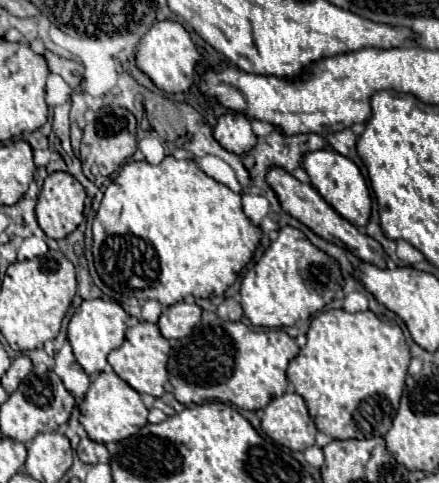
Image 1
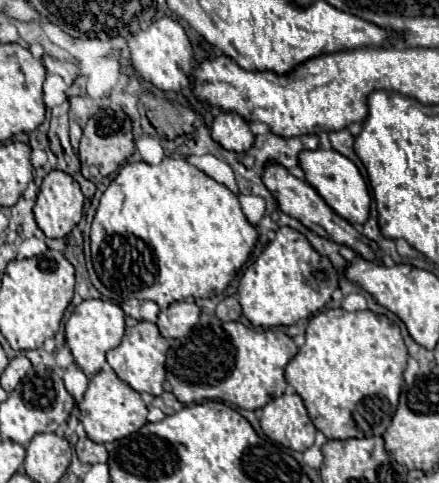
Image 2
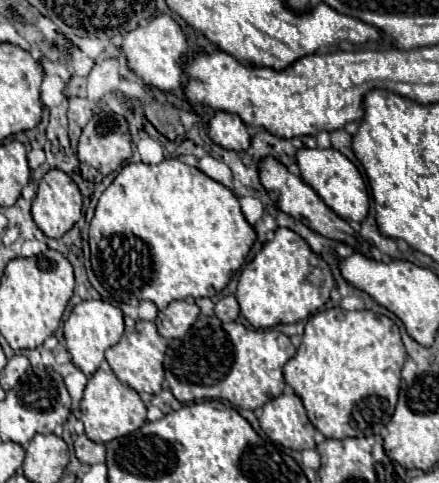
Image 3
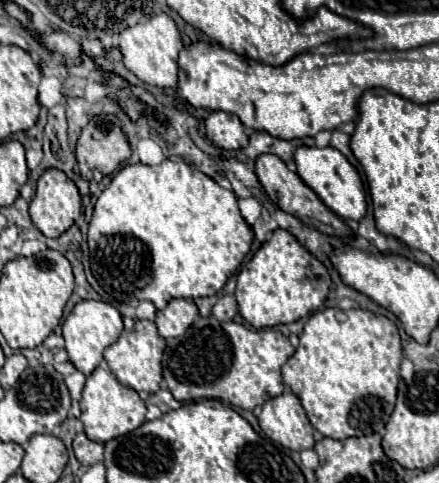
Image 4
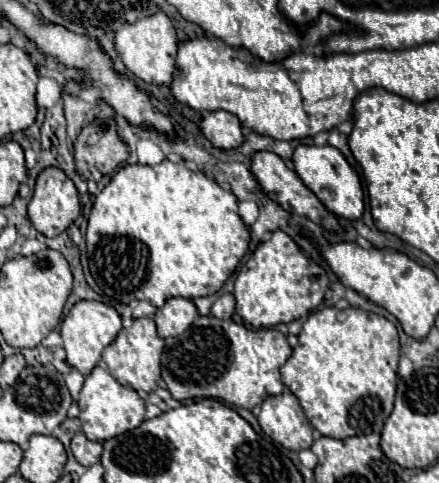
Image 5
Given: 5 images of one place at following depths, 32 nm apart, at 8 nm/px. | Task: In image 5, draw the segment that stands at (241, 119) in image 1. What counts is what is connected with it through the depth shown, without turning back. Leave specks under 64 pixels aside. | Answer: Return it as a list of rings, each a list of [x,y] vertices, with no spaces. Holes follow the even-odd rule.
[[[224,110],[206,114],[202,120],[202,132],[216,148],[222,150],[238,148],[244,142],[240,120]]]

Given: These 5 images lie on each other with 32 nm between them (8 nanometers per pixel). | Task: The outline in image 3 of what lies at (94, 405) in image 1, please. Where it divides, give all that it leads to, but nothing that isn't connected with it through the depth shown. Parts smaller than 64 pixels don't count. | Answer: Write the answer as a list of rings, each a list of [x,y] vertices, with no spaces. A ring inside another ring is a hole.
[[[98,368],[88,380],[84,398],[80,400],[80,414],[86,436],[100,444],[128,436],[130,432],[136,432],[146,424],[146,404],[138,396],[138,392],[128,388],[128,384],[122,384],[112,370],[104,368]]]

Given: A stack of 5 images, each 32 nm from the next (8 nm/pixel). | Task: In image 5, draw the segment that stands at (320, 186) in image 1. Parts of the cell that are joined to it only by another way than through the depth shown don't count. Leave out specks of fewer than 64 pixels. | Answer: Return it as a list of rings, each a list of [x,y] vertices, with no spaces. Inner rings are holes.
[[[300,144],[292,156],[296,174],[302,182],[318,196],[318,200],[338,218],[346,218],[356,222],[364,214],[364,190],[356,170],[348,164],[348,160],[334,146],[306,146]]]

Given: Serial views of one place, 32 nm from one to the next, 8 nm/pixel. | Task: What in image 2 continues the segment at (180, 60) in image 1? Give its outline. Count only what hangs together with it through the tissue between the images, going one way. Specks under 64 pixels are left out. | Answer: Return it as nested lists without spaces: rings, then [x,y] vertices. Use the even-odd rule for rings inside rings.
[[[160,18],[158,22],[154,20],[146,30],[138,32],[130,42],[130,52],[132,52],[132,64],[134,68],[150,80],[156,88],[164,92],[178,92],[190,86],[192,82],[192,66],[194,66],[194,48],[188,40],[188,34],[184,28],[172,20],[172,18]]]

